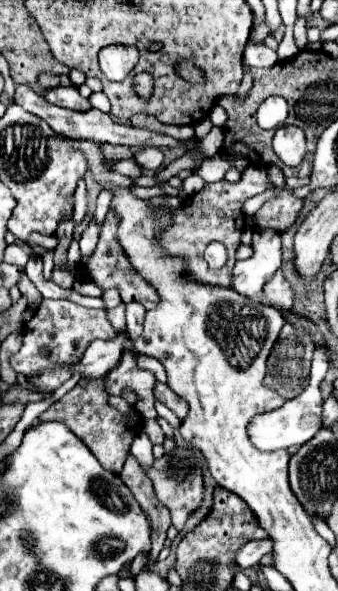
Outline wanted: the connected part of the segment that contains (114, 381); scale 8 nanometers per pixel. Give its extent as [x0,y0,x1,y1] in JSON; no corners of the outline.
[104,351,156,419]

